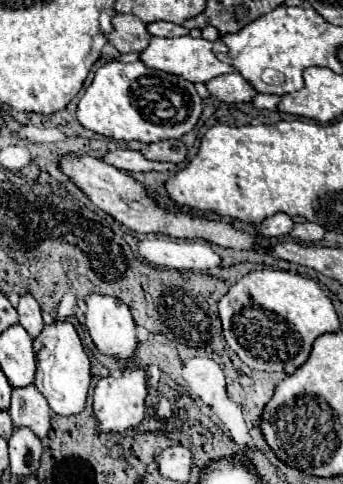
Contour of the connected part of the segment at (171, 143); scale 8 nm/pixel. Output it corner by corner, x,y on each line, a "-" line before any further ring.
161,140
155,144
149,144
147,150
141,150
149,160
161,160
161,162
185,162
187,160
187,148
179,140

